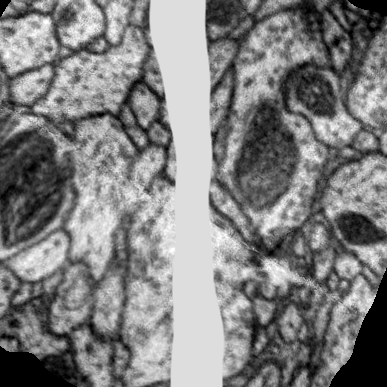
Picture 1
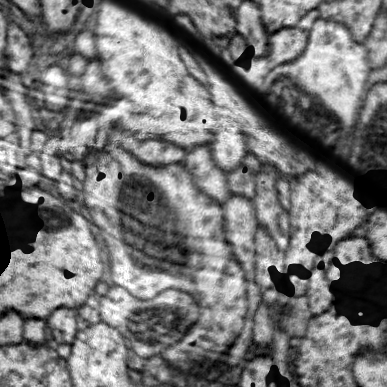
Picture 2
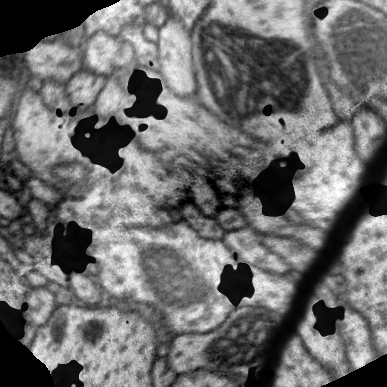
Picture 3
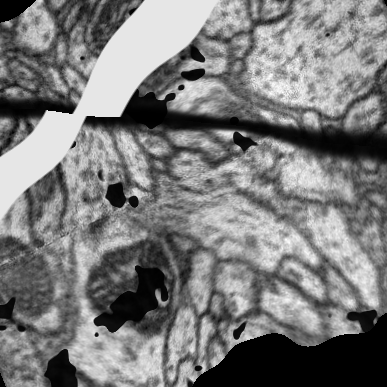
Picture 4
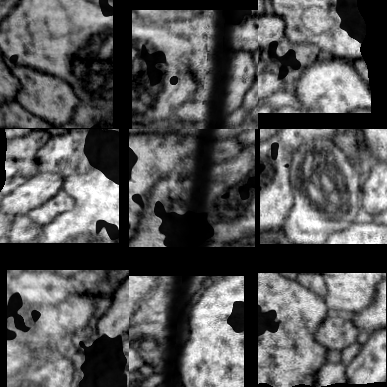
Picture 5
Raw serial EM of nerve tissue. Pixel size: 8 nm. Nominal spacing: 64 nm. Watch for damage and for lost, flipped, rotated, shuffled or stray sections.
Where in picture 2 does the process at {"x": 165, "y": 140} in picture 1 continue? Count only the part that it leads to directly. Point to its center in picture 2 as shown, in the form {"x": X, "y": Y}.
{"x": 241, "y": 181}

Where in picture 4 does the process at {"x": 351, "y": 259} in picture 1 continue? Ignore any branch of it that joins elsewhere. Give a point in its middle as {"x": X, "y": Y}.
{"x": 358, "y": 123}

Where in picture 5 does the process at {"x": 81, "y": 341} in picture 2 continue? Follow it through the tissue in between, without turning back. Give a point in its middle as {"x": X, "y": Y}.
{"x": 350, "y": 281}

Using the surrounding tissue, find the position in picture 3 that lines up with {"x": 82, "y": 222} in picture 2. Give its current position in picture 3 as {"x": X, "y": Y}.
{"x": 116, "y": 319}

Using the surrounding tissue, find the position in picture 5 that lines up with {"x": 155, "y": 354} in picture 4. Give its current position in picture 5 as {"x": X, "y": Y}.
{"x": 47, "y": 58}

